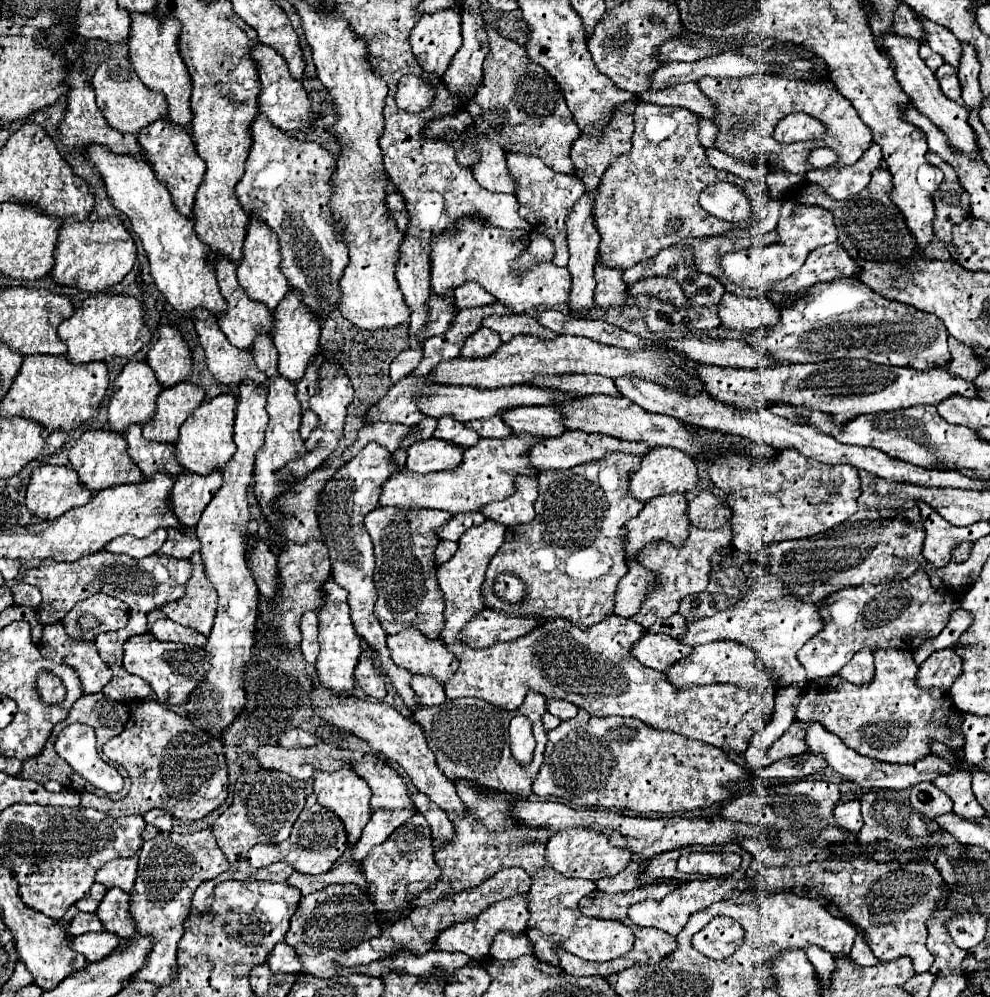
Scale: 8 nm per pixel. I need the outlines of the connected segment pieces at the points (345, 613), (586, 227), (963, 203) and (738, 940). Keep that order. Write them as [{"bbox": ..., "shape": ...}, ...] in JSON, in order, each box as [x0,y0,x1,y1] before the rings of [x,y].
[{"bbox":[316,575,360,695],"shape":[[[332,575],[326,579],[322,585],[322,595],[324,595],[324,605],[318,609],[318,643],[320,643],[320,655],[316,661],[316,679],[340,693],[340,695],[352,695],[354,689],[354,667],[360,657],[360,635],[354,631],[352,621],[350,621],[350,607],[348,607],[348,595],[346,589],[338,587],[332,579]]]},{"bbox":[566,191,600,317],"shape":[[[598,191],[584,193],[578,203],[574,205],[572,213],[568,215],[566,221],[566,239],[568,239],[568,251],[570,251],[570,261],[568,261],[568,271],[572,273],[572,293],[570,293],[570,309],[574,311],[572,315],[576,317],[586,317],[582,311],[594,307],[594,265],[598,259],[598,243],[600,243],[600,233],[594,225],[594,201],[598,197]]]},{"bbox":[926,153,970,255],"shape":[[[928,153],[926,161],[940,167],[944,173],[944,181],[940,185],[940,189],[934,193],[934,233],[940,241],[946,243],[948,251],[954,255],[954,247],[950,247],[950,231],[952,225],[960,223],[962,219],[966,219],[966,215],[970,213],[970,203],[968,203],[968,195],[966,191],[962,191],[958,177],[954,173],[954,169],[938,155]]]},{"bbox":[696,917,744,959],"shape":[[[716,917],[696,933],[696,949],[710,959],[726,959],[742,945],[742,939],[744,931],[738,921]]]}]

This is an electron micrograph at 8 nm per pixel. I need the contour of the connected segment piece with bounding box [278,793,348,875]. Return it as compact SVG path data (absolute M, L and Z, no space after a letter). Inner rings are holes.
M312 793L306 799L306 807L304 807L302 815L294 823L290 837L286 841L282 841L278 847L280 847L282 859L286 863L290 863L298 873L322 875L322 873L330 871L332 865L336 863L336 859L348 849L348 839L346 839L344 827L338 823L338 817L332 811L326 811L324 807L320 807L316 801L316 795Z

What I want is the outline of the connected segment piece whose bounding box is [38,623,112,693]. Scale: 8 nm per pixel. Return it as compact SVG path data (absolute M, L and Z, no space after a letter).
M62 623L46 625L38 647L44 659L70 665L78 673L84 693L100 693L112 679L112 671L100 659L96 645L90 641L72 641Z

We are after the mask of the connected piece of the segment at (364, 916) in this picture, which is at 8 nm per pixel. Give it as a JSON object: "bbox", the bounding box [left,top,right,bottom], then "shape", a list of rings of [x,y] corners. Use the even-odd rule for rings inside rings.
{"bbox":[286,885,380,979],"shape":[[[334,885],[326,887],[326,891],[316,891],[312,895],[302,897],[298,911],[290,919],[290,929],[286,933],[286,943],[296,951],[300,957],[302,969],[298,977],[312,975],[320,979],[330,979],[334,975],[324,975],[324,963],[332,963],[340,957],[346,949],[352,947],[354,941],[366,941],[374,935],[380,935],[378,921],[374,919],[376,907],[372,901],[362,895],[356,885]]]}

